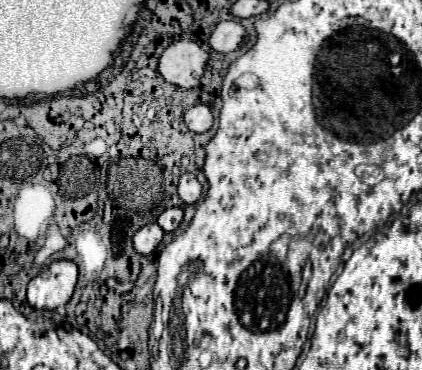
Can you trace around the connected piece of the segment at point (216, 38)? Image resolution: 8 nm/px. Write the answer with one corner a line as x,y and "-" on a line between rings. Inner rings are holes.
234,19
220,21
210,35
210,47
218,53
236,51
240,47
240,41
244,39
244,35
246,35
246,31
238,21
234,21

